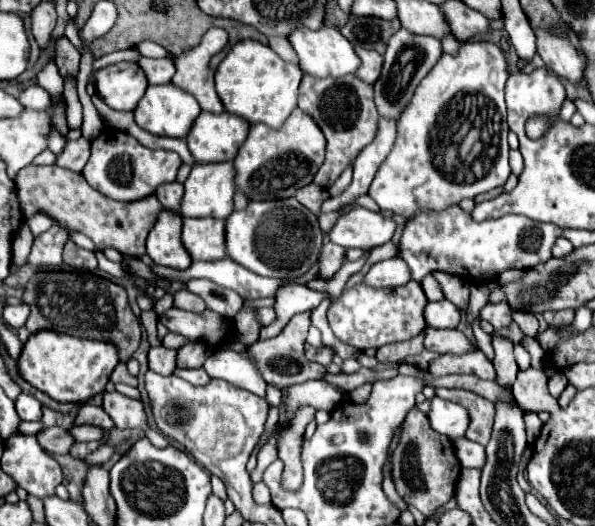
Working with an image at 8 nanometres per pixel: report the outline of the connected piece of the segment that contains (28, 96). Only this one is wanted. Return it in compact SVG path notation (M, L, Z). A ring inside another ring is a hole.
M30 84L28 88L24 88L18 100L24 108L32 108L32 110L46 110L50 108L50 102L52 102L50 94L38 84Z

